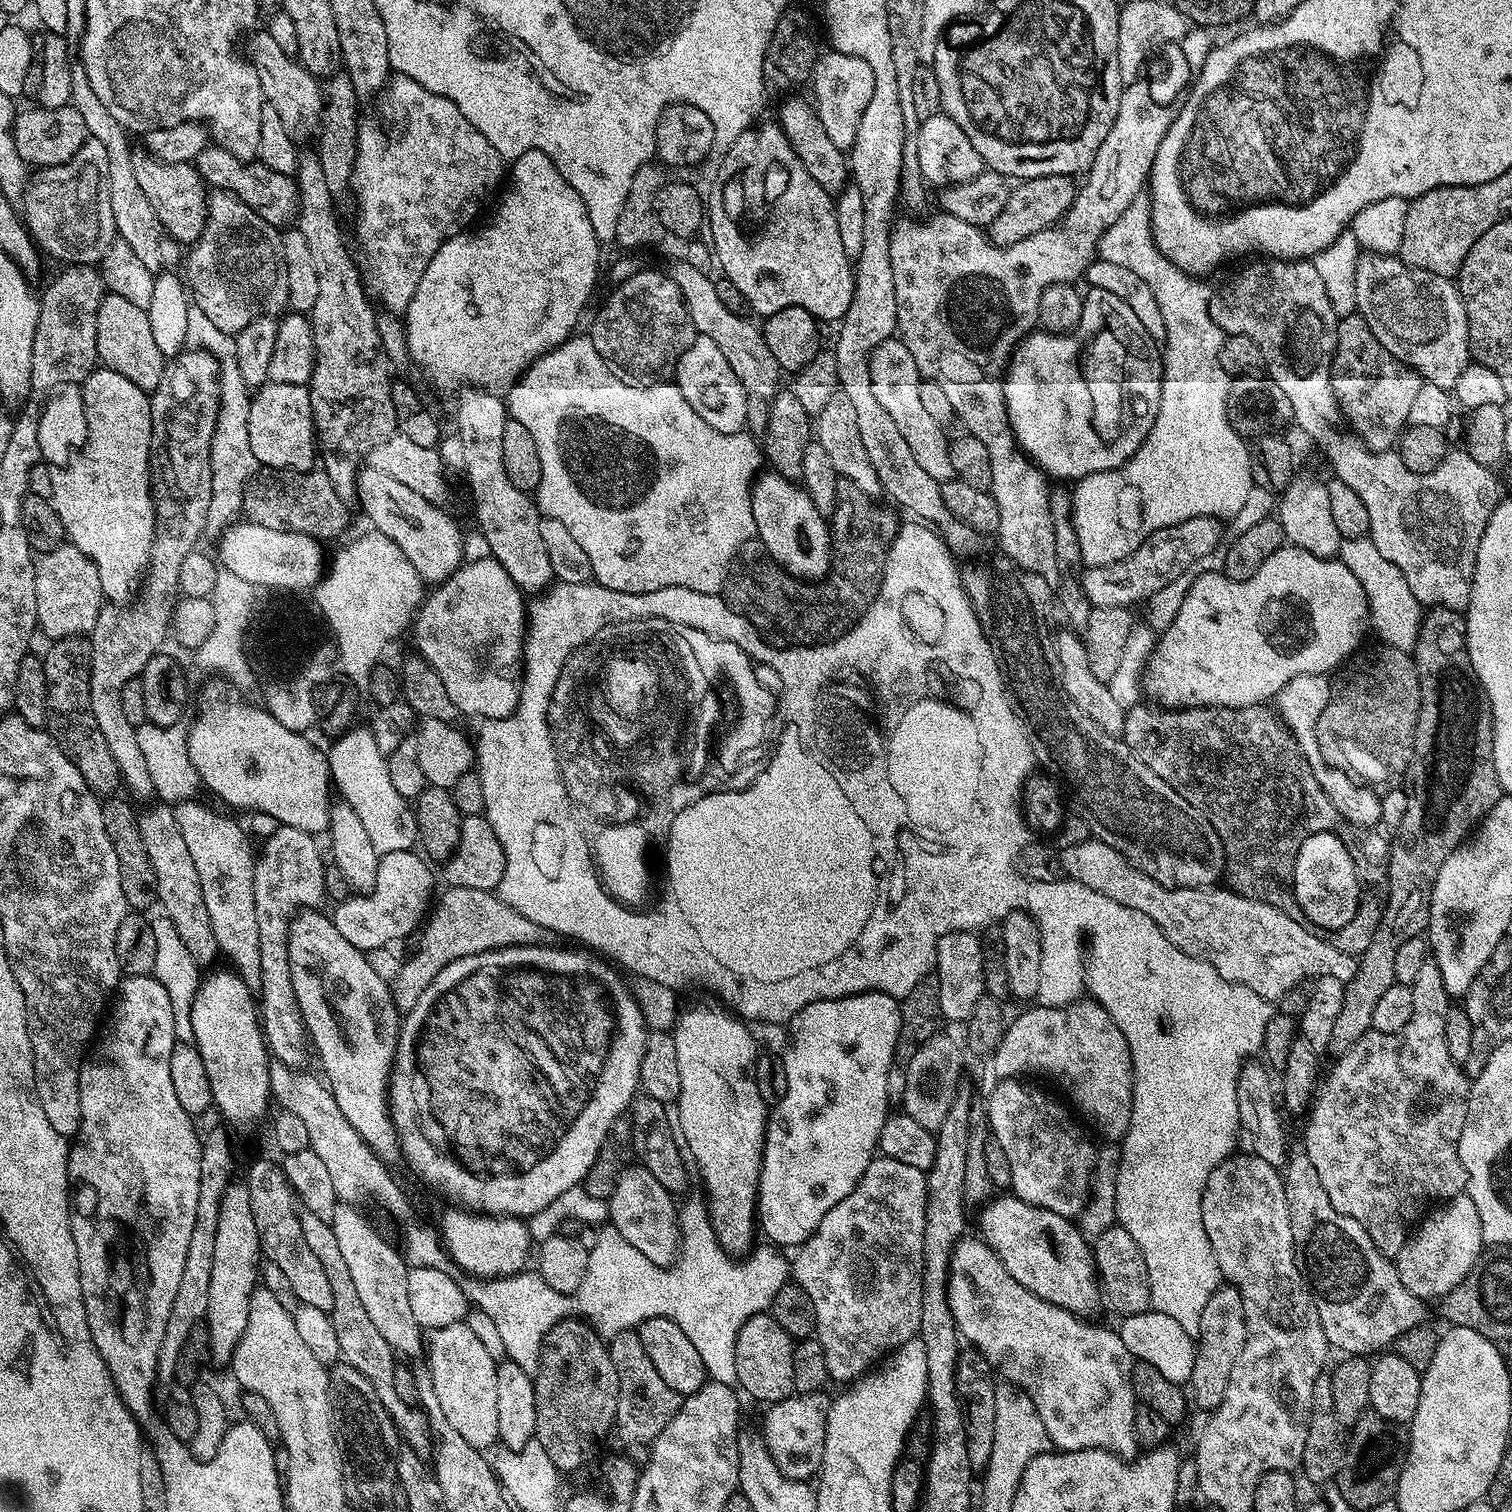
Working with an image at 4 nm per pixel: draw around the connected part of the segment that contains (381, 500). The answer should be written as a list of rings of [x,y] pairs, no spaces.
[[[361,467],[356,478],[356,500],[364,507],[375,531],[386,534],[406,554],[410,566],[418,570],[425,585],[435,586],[455,574],[464,560],[465,533],[443,512],[440,504],[431,504],[422,494],[414,494],[410,486],[382,474],[382,470]]]

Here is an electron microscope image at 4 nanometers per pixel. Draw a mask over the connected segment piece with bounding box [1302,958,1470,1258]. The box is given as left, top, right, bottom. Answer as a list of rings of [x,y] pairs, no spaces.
[[[1428,958],[1422,962],[1419,973],[1411,984],[1411,990],[1414,994],[1414,1014],[1410,1014],[1410,1022],[1406,1022],[1402,1030],[1389,1036],[1369,1034],[1358,1038],[1358,1042],[1354,1042],[1354,1046],[1350,1046],[1350,1050],[1346,1050],[1343,1056],[1335,1061],[1336,1065],[1326,1072],[1319,1085],[1318,1095],[1307,1113],[1308,1125],[1304,1128],[1304,1144],[1302,1144],[1302,1150],[1310,1158],[1310,1162],[1314,1162],[1314,1170],[1318,1170],[1318,1178],[1322,1182],[1322,1190],[1326,1190],[1326,1198],[1330,1198],[1330,1206],[1334,1206],[1338,1214],[1346,1218],[1354,1218],[1354,1222],[1364,1227],[1372,1241],[1380,1247],[1380,1253],[1389,1258],[1395,1258],[1399,1254],[1404,1243],[1408,1241],[1414,1225],[1429,1209],[1443,1201],[1454,1199],[1468,1187],[1468,1175],[1458,1154],[1458,1141],[1462,1134],[1462,1126],[1466,1122],[1470,1080],[1463,1067],[1456,1064],[1450,1056],[1446,1046],[1445,1025],[1450,997],[1444,989],[1442,970],[1438,970],[1435,960]]]

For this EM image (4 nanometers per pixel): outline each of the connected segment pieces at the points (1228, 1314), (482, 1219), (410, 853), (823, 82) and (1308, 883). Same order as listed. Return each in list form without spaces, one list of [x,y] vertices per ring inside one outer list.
[[[1224,1282],[1221,1283],[1220,1287],[1213,1288],[1210,1300],[1202,1309],[1202,1318],[1198,1322],[1199,1332],[1200,1336],[1198,1334],[1198,1339],[1195,1341],[1196,1357],[1194,1358],[1193,1374],[1190,1381],[1190,1396],[1194,1401],[1195,1407],[1197,1404],[1200,1408],[1214,1410],[1222,1402],[1222,1398],[1226,1398],[1226,1386],[1230,1386],[1230,1373],[1234,1371],[1234,1362],[1238,1362],[1238,1358],[1246,1346],[1246,1338],[1248,1337],[1244,1299],[1242,1298],[1242,1294],[1238,1294],[1238,1290],[1233,1284]]]
[[[448,1206],[440,1216],[438,1231],[448,1256],[461,1270],[461,1273],[475,1276],[481,1280],[492,1280],[496,1276],[513,1276],[515,1272],[525,1271],[528,1251],[533,1251],[534,1241],[528,1232],[527,1223],[514,1216],[489,1216],[459,1206]]]
[[[411,849],[381,855],[378,877],[371,893],[350,896],[333,910],[332,917],[338,934],[365,954],[387,947],[393,943],[392,940],[400,940],[413,931],[414,934],[423,923],[433,899],[434,880],[429,867],[431,865]]]
[[[828,50],[825,56],[823,53],[816,57],[816,65],[812,68],[811,88],[811,99],[830,142],[834,142],[834,146],[839,148],[851,150],[858,134],[858,122],[862,122],[862,114],[866,114],[866,106],[870,106],[870,98],[874,98],[874,70],[870,70],[870,62],[862,62],[862,58]]]
[[[1334,832],[1314,833],[1304,838],[1296,851],[1292,895],[1300,907],[1303,919],[1313,929],[1331,934],[1346,926],[1359,908],[1361,891],[1350,851]]]

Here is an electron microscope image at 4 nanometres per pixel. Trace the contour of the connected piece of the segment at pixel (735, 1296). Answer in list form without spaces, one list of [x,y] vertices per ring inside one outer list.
[[[688,1200],[678,1208],[680,1218],[680,1255],[667,1266],[650,1262],[646,1254],[634,1250],[622,1234],[614,1230],[600,1232],[596,1241],[591,1241],[588,1249],[588,1265],[584,1281],[579,1290],[580,1313],[587,1323],[591,1324],[601,1336],[611,1338],[614,1333],[624,1328],[635,1329],[646,1318],[670,1318],[670,1322],[678,1322],[682,1334],[690,1338],[692,1345],[702,1354],[704,1368],[708,1372],[708,1380],[735,1385],[738,1378],[738,1366],[734,1366],[734,1346],[738,1342],[738,1330],[746,1326],[752,1316],[771,1309],[778,1290],[790,1280],[790,1260],[784,1257],[779,1247],[757,1247],[743,1257],[741,1264],[735,1264],[733,1257],[718,1242],[712,1220],[708,1216],[707,1203]]]

